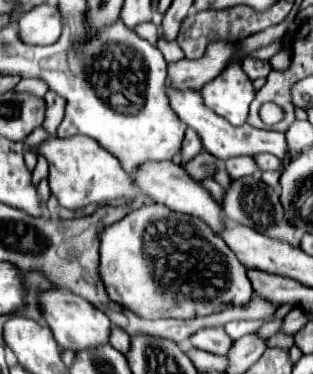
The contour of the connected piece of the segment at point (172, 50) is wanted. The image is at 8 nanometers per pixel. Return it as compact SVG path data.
M160 36L156 46L160 48L160 52L164 54L164 58L166 58L168 62L174 62L174 60L182 60L182 58L184 58L182 48L180 48L176 42L168 42L168 40L164 40L164 38Z

